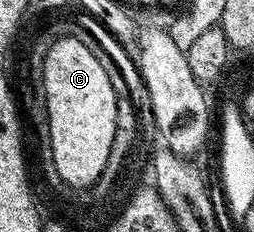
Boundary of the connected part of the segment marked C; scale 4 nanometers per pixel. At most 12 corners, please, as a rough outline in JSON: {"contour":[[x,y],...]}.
{"contour":[[74,38],[48,48],[56,171],[90,188],[116,134],[117,90]]}

